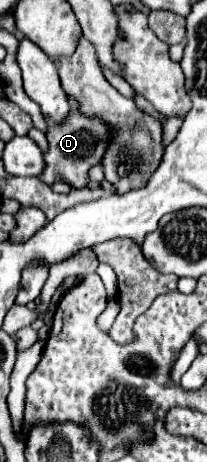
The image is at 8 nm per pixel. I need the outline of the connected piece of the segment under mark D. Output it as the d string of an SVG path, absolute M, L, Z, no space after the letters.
M68 96L68 104L70 104L70 114L66 116L66 120L62 122L54 122L52 118L44 116L48 132L48 150L44 152L44 162L46 168L40 174L40 180L48 186L52 186L54 182L66 182L70 188L84 188L88 186L90 178L88 178L88 170L96 164L102 164L102 158L106 154L108 142L112 138L112 130L106 122L102 122L100 118L90 118L84 116L80 112L80 104L76 98Z

